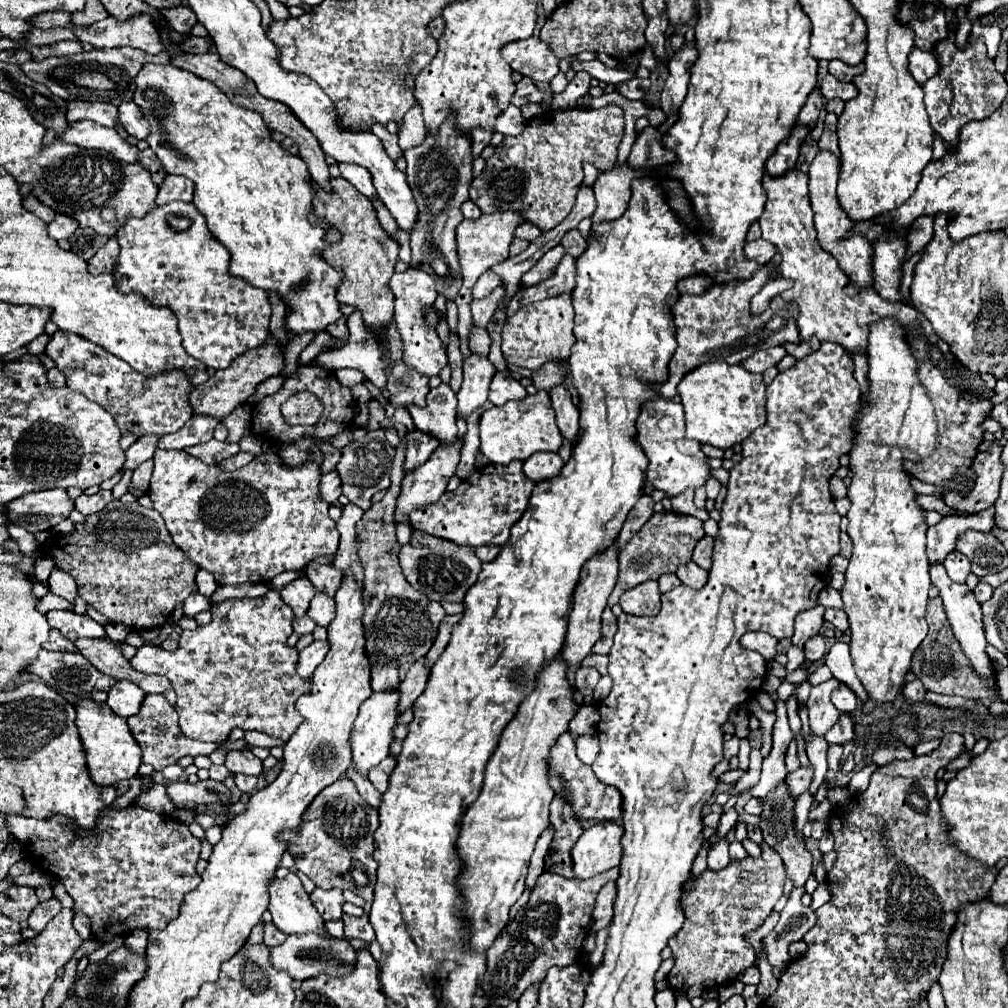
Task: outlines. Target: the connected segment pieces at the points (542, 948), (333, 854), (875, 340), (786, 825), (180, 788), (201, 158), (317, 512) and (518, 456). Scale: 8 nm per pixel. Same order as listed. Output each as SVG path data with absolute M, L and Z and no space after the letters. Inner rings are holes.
M619 868L587 880L565 880L563 876L543 872L529 896L529 902L517 912L505 934L497 938L487 952L487 972L481 988L489 1002L507 1006L509 1002L519 1000L525 988L541 982L551 966L569 966L577 962L583 952L583 938L587 936L585 926L591 926L595 896L603 884L617 876Z
M341 778L333 782L329 788L321 790L315 800L309 804L309 808L301 816L301 824L295 830L283 830L277 840L287 842L287 852L295 858L295 866L307 874L315 886L321 886L325 890L339 888L339 890L351 890L359 894L367 904L373 902L373 888L375 888L375 874L377 874L377 862L373 860L373 834L379 826L379 814L375 808L371 808L357 792L355 784L349 778Z
M887 316L869 324L869 390L861 394L859 410L853 420L853 444L849 450L849 468L853 472L847 498L851 508L847 512L847 534L853 542L853 556L847 568L847 582L841 590L845 602L845 614L851 622L851 658L855 662L857 676L865 686L869 700L863 704L865 712L871 712L877 704L895 700L903 686L903 678L909 672L913 652L927 636L925 606L929 590L929 562L925 552L925 510L915 502L917 494L911 486L911 478L903 468L905 460L923 462L937 446L937 420L933 404L927 396L923 382L917 376L917 360L909 348L909 330L895 318Z
M779 784L773 792L769 792L763 798L763 812L761 812L759 828L761 828L761 834L763 834L763 842L769 844L781 856L781 860L785 864L785 870L787 870L787 876L793 880L793 884L803 886L813 872L811 852L809 852L807 844L795 832L795 798L787 794L785 784Z
M211 778L201 780L197 784L189 784L187 780L183 780L171 782L167 786L167 796L175 804L175 808L197 808L229 800L229 790L225 788L225 784L215 782Z
M145 64L135 78L135 86L137 92L133 102L139 106L141 114L151 126L151 134L147 136L149 148L157 154L167 174L179 174L195 182L193 204L207 218L207 226L213 236L229 250L231 274L267 292L277 290L287 310L291 310L285 324L295 336L311 330L321 332L329 324L337 322L341 318L341 310L335 294L337 284L341 284L341 270L331 268L323 260L323 248L329 246L323 240L327 228L307 220L315 190L311 186L311 176L305 162L281 148L281 144L271 138L271 130L259 112L233 104L215 84L197 78L187 70L171 64ZM303 280L307 282L299 290L293 290L293 286Z
M315 444L309 452L309 458L301 466L285 466L279 454L265 452L239 470L221 472L219 466L209 466L183 450L157 450L147 494L153 500L153 508L163 516L175 546L201 570L211 572L219 586L243 582L265 584L285 570L305 568L319 556L331 556L339 548L339 532L327 514L329 504L319 492L323 454Z
M539 390L523 400L513 400L505 406L485 410L479 420L481 452L493 464L509 464L511 460L527 460L535 452L557 452L563 438L555 424L555 412L549 392Z

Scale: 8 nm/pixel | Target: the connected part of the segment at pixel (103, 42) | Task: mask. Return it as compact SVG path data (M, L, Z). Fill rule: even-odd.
M137 14L129 20L117 20L113 16L91 24L89 28L73 28L77 40L89 42L95 48L121 48L131 46L149 54L165 50L161 40L161 28L149 14Z

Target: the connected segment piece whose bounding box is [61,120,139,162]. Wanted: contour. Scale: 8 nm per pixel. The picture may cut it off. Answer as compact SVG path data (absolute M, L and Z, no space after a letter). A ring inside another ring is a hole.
M79 120L69 124L69 128L61 134L61 140L69 144L77 144L81 148L105 148L123 162L137 162L137 154L139 154L135 146L129 146L115 132L115 128L107 128L91 120Z

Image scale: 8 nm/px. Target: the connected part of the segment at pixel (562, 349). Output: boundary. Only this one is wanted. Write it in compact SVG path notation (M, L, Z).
M571 294L555 296L549 300L541 300L537 304L529 304L525 308L519 308L515 316L507 318L503 328L503 356L509 364L515 364L519 368L537 370L547 360L555 358L569 358L571 346L575 344L573 336L573 304Z

